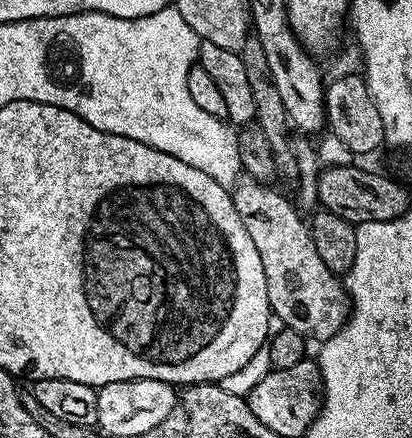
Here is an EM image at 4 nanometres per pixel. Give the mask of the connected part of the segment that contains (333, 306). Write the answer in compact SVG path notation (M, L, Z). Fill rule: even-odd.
M252 179L238 180L231 196L255 251L263 259L267 279L267 299L274 318L301 337L324 343L342 329L351 316L349 294L342 278L332 273L319 259L310 226L300 217L298 206L268 184ZM298 213L298 214L297 214Z

